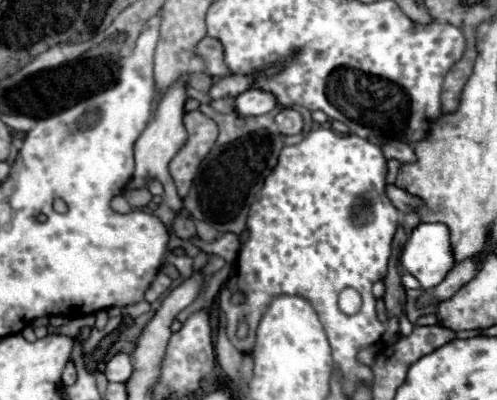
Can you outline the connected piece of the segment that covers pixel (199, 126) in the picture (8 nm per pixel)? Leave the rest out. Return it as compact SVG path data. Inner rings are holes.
M202 111L186 113L184 125L188 129L188 143L170 161L170 175L182 199L193 185L202 157L206 157L218 137L218 125Z

